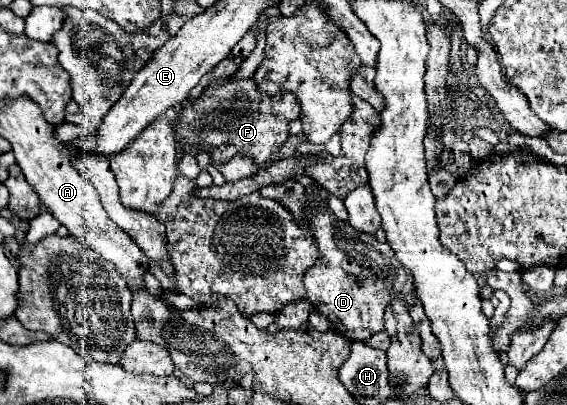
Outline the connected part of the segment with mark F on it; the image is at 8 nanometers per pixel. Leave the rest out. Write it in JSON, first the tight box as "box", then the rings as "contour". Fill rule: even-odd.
{"box":[172,77,300,167],"contour":[[[222,77],[218,83],[206,85],[198,99],[186,101],[178,109],[172,119],[172,129],[178,149],[186,153],[210,153],[214,167],[224,165],[238,153],[250,155],[256,165],[264,165],[290,139],[290,123],[298,117],[300,103],[294,93],[266,95],[258,89],[254,77]]]}

